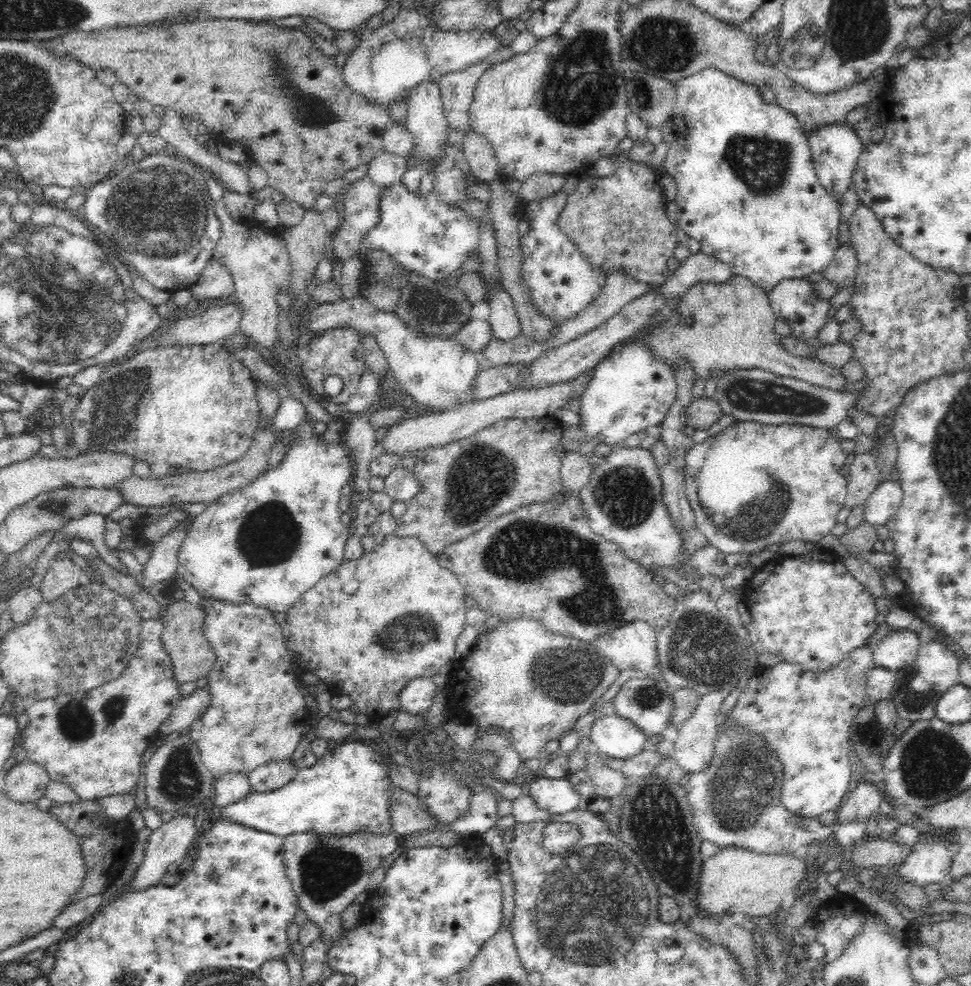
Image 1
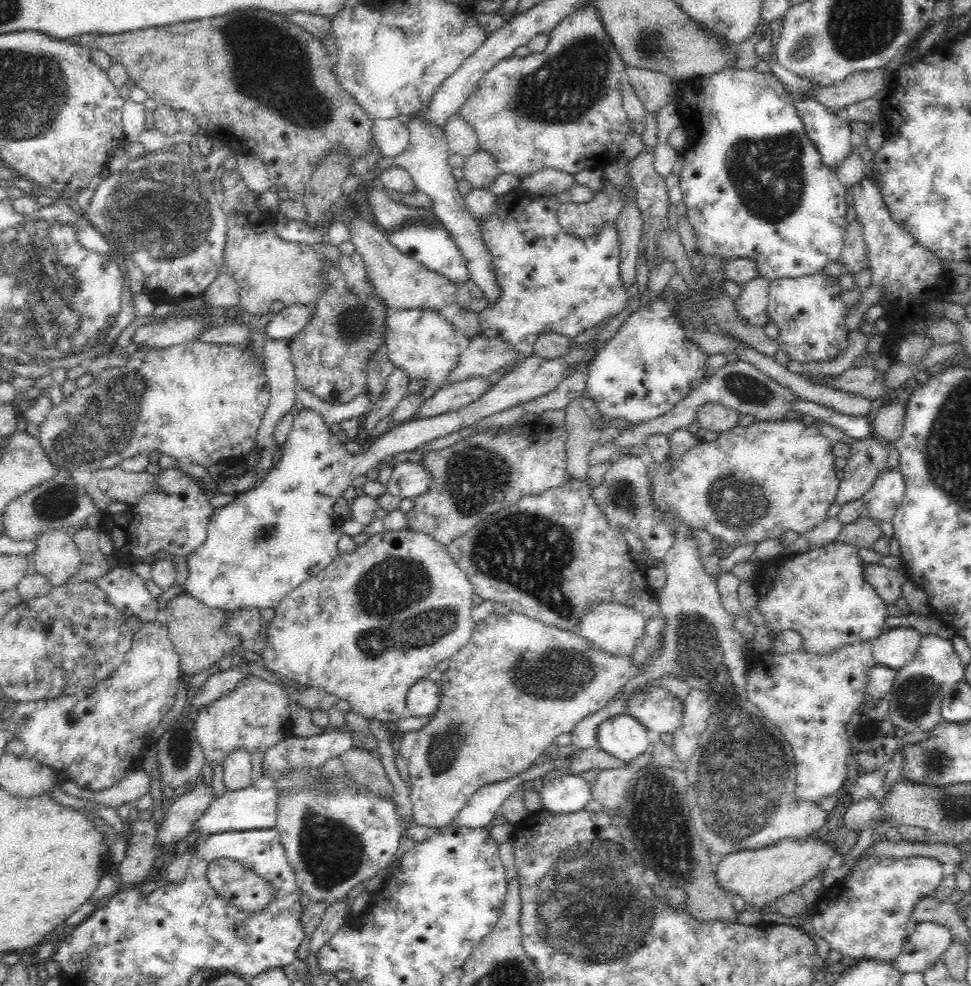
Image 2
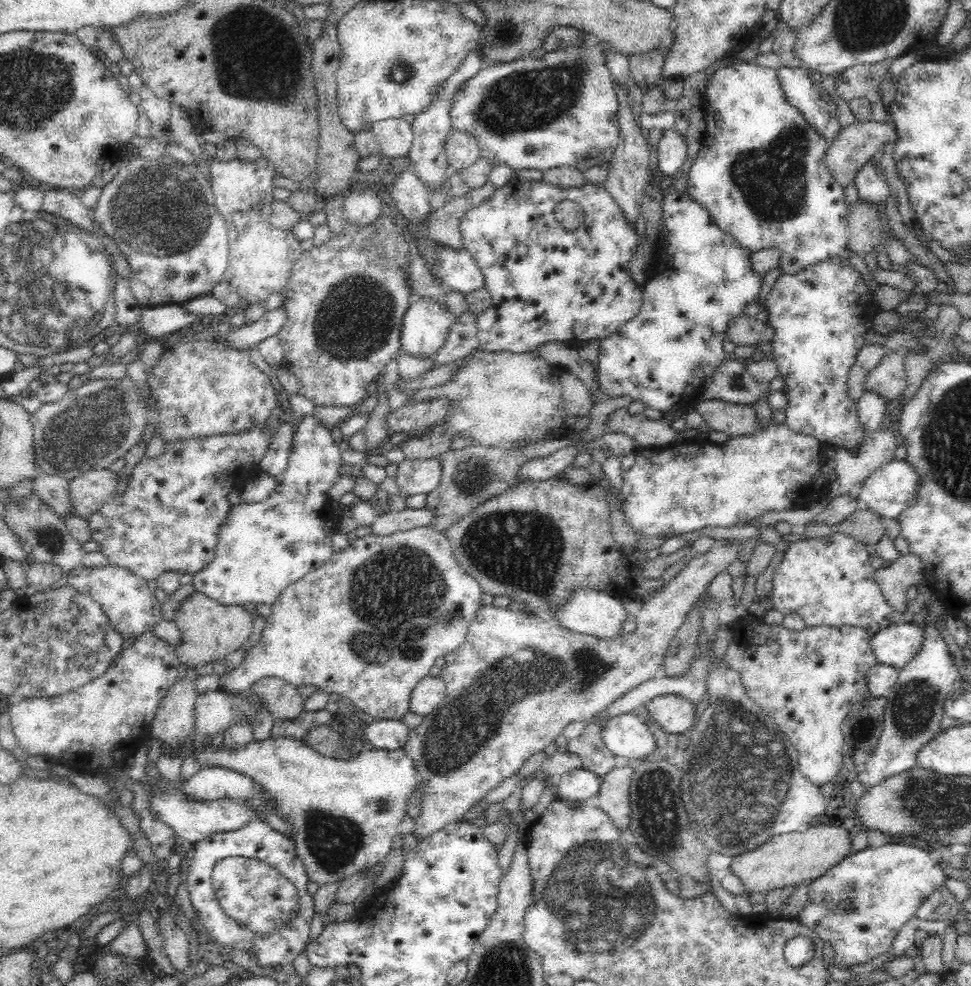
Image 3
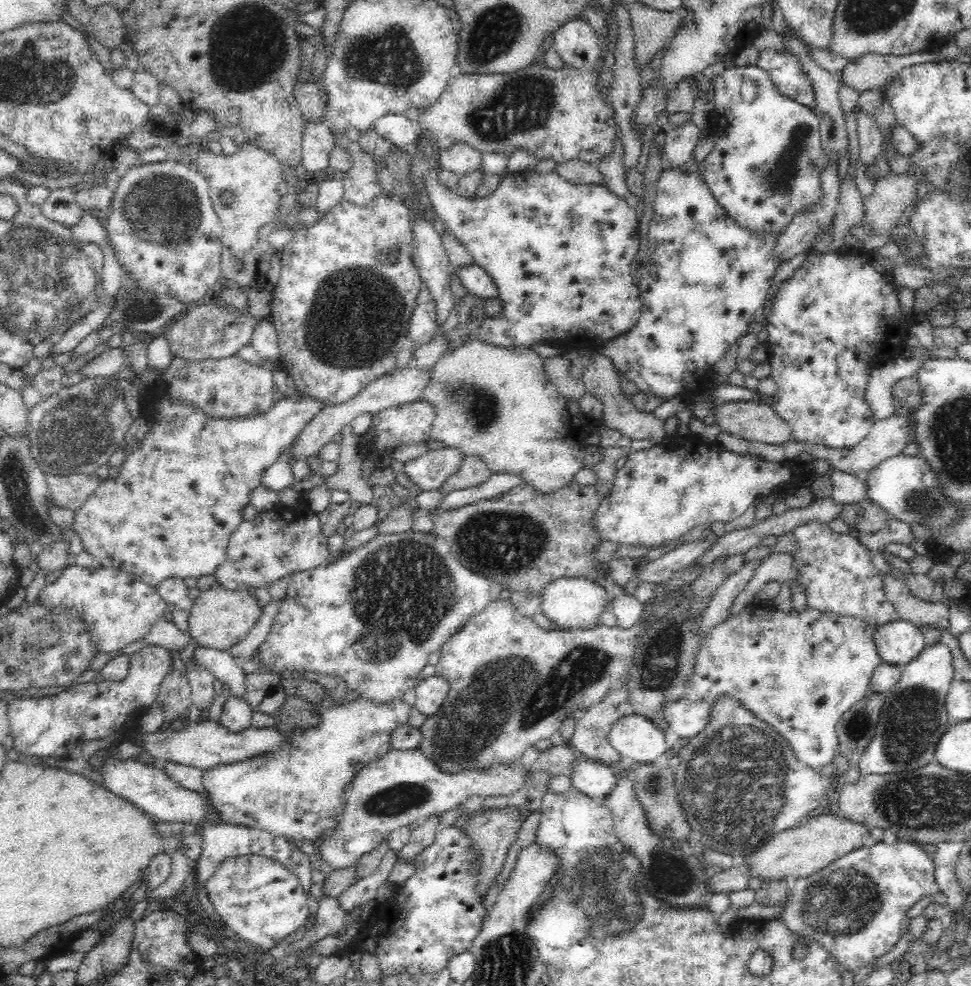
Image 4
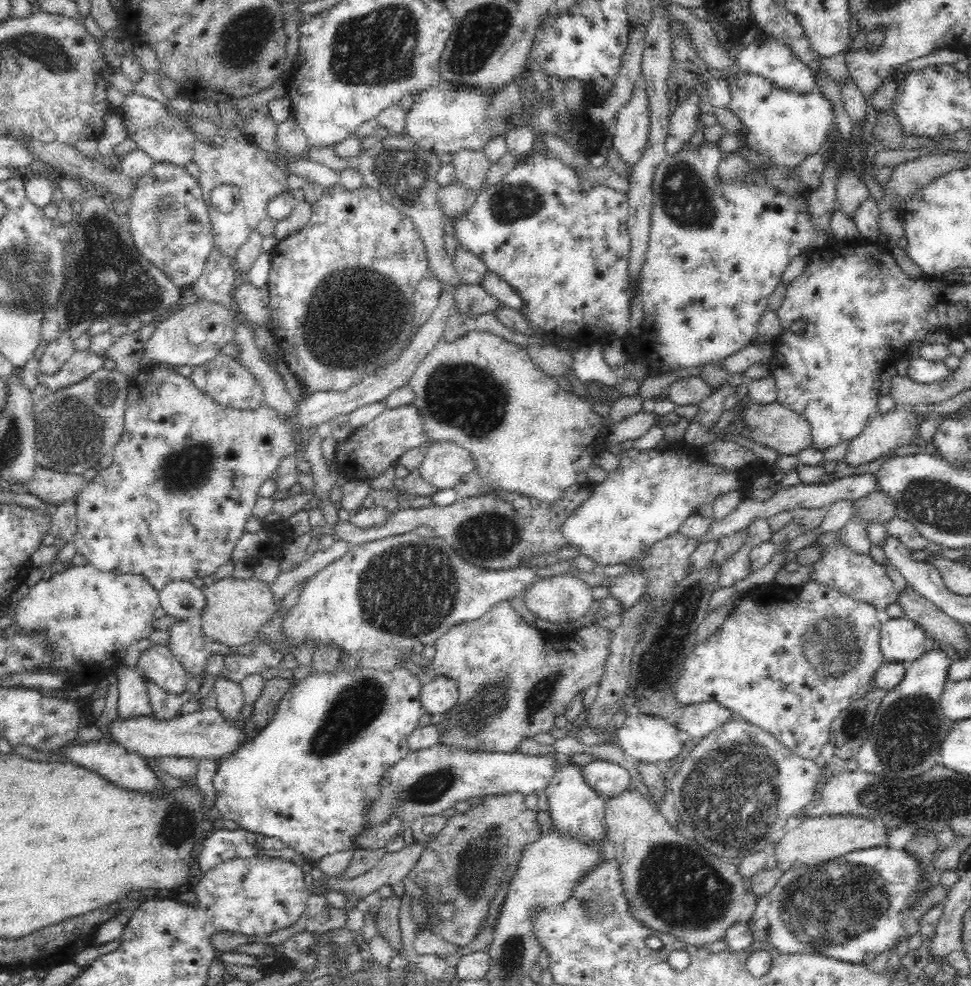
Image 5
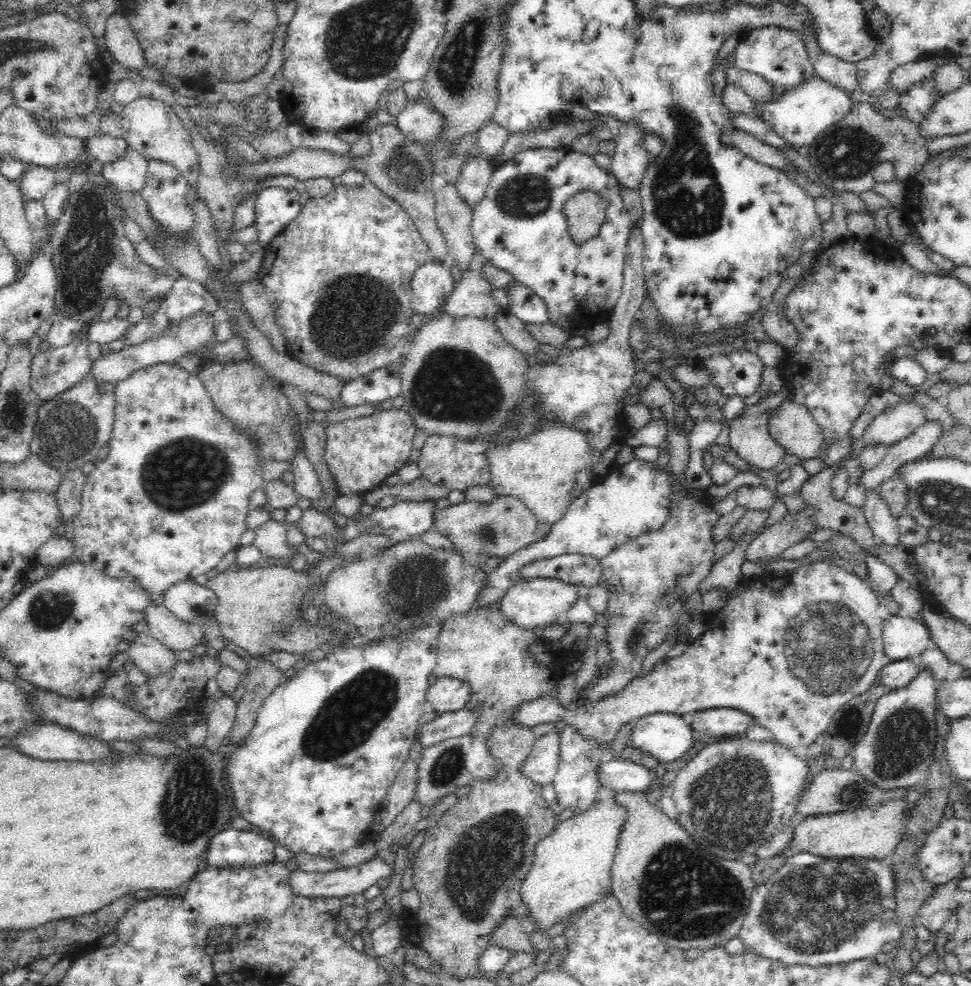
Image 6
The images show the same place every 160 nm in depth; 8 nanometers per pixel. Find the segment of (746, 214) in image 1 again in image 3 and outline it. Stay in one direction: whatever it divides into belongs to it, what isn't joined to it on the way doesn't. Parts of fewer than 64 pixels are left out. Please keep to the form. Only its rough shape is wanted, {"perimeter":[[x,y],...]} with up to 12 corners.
{"perimeter":[[755,61],[706,78],[690,199],[793,275],[847,249],[830,142]]}

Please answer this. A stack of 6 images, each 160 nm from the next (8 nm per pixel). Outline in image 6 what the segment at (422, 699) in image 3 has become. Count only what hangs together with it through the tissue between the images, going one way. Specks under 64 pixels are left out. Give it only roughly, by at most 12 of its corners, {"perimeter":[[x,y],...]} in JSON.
{"perimeter":[[437,679],[425,696],[437,714],[462,710],[468,683]]}

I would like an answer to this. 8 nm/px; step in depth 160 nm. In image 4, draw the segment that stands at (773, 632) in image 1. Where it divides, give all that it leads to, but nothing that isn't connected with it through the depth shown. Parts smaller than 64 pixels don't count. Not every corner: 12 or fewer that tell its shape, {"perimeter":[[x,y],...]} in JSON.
{"perimeter":[[793,530],[806,606],[878,628],[897,619],[850,532]]}

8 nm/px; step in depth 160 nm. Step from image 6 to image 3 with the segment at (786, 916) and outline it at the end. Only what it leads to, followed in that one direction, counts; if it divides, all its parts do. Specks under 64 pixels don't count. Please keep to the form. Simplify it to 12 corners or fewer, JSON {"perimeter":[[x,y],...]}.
{"perimeter":[[892,839],[808,888],[800,923],[840,969],[892,950],[945,884]]}

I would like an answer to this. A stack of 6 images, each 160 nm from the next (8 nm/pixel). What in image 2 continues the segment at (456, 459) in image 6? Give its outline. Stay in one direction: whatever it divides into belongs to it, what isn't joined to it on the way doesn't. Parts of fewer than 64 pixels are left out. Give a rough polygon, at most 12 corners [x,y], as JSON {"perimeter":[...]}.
{"perimeter":[[409,460],[392,464],[386,490],[415,499],[430,485],[424,467]]}

